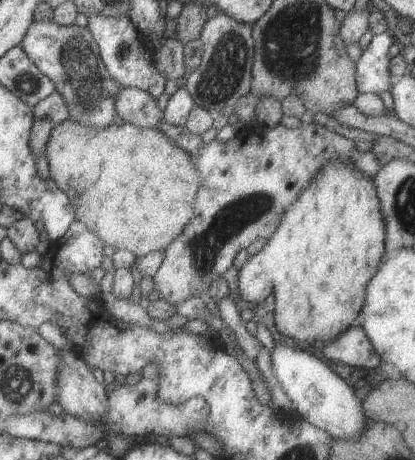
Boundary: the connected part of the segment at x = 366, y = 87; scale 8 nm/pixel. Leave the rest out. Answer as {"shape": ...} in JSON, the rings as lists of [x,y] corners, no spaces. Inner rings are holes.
{"shape":[[[389,32],[373,35],[371,41],[363,51],[359,60],[354,62],[356,67],[355,81],[359,93],[389,92],[389,72],[387,50],[395,42]]]}

